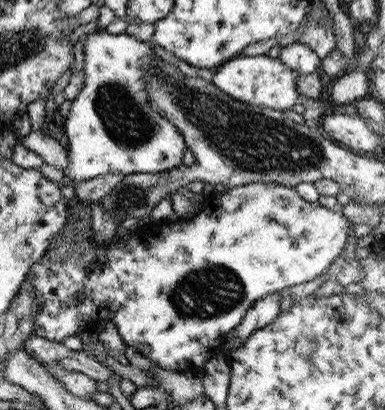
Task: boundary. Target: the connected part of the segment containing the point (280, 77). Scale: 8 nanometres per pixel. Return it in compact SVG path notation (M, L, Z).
M256 55L256 57L236 56L225 60L225 63L217 67L216 73L212 75L211 83L232 99L245 104L265 107L271 110L283 111L294 105L298 99L296 91L296 78L298 73L285 67L278 58L271 59L267 55Z

